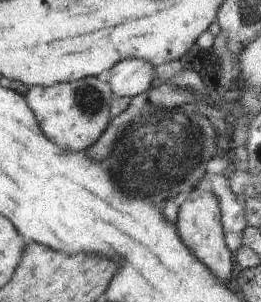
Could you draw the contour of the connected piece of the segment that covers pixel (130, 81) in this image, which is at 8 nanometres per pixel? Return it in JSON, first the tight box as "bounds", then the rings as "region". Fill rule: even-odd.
{"bounds":[102,58,154,98],"region":[[[129,58],[117,62],[102,78],[106,78],[116,96],[132,98],[152,87],[154,71],[147,60]]]}

